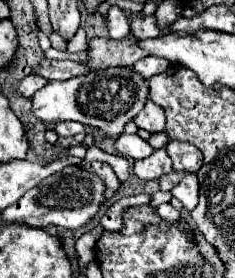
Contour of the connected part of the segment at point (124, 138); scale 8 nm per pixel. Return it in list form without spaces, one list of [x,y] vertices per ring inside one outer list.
[[[122,133],[120,137],[116,137],[114,149],[126,159],[144,159],[146,155],[154,153],[154,149],[144,139],[140,139],[138,135],[128,135],[128,133]]]

